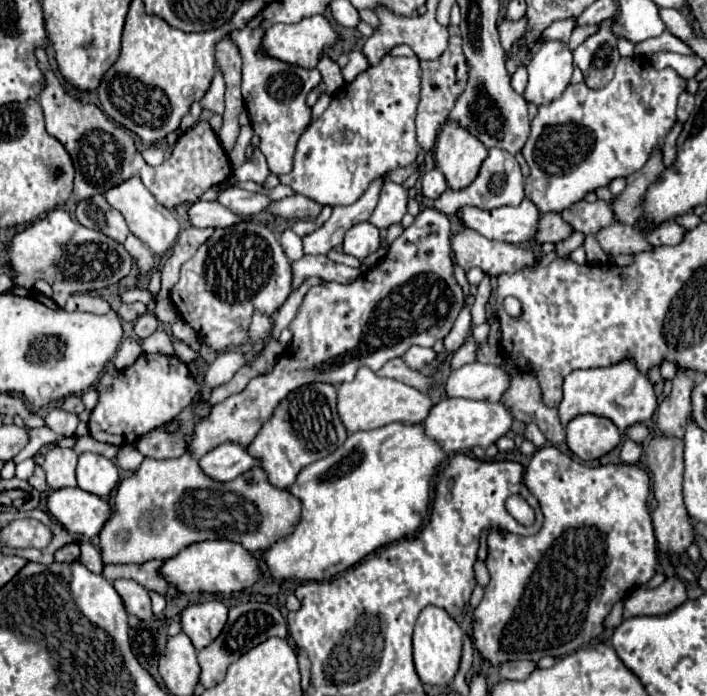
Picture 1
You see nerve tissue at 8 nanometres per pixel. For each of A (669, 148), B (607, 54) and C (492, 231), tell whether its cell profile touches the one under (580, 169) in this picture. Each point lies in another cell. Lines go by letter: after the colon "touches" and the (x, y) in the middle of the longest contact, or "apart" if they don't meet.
A: touches (667, 134)
B: touches (607, 83)
C: touches (534, 203)

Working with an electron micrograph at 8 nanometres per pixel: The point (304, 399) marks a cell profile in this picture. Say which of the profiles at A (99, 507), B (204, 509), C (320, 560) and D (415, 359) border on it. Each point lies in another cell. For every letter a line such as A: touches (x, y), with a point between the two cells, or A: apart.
A: apart
B: touches (269, 479)
C: touches (318, 460)
D: apart

